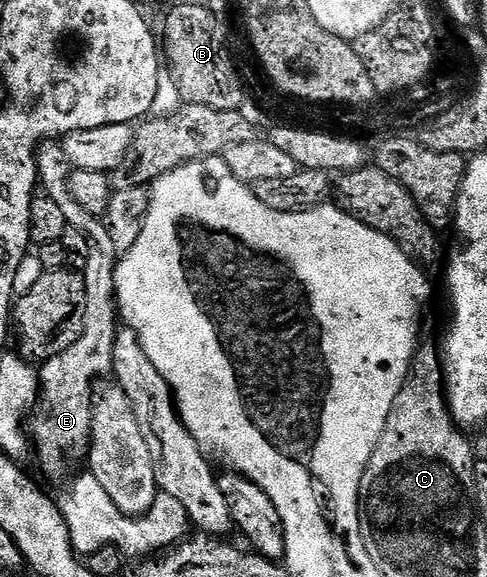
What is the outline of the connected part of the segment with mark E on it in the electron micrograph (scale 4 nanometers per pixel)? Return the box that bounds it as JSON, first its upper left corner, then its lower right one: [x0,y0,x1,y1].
[29,143,121,481]

